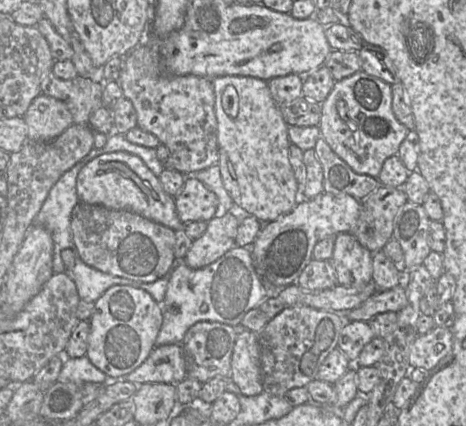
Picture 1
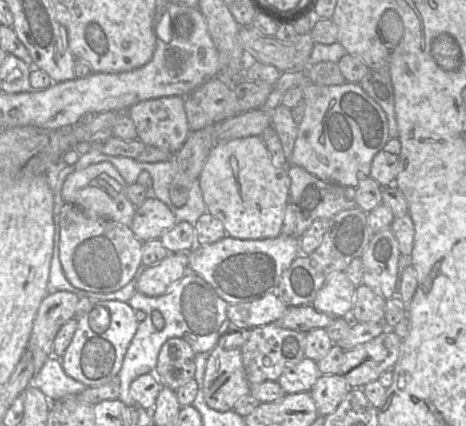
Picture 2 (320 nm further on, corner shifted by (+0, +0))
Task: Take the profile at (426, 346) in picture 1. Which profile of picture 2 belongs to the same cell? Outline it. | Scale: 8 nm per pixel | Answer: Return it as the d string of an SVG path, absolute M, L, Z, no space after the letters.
M386 329L374 339L346 350L337 375L342 376L351 388L363 388L394 367L401 344L402 339Z

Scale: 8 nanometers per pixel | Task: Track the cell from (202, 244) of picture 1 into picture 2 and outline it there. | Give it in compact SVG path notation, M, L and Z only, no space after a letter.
M170 253L162 261L139 270L137 292L150 297L160 296L187 272L191 272L188 253Z

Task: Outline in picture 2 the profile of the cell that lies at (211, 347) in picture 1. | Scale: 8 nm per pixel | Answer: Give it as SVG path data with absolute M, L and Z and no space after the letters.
M182 338L167 340L158 355L154 374L162 386L176 390L194 379L196 353Z

